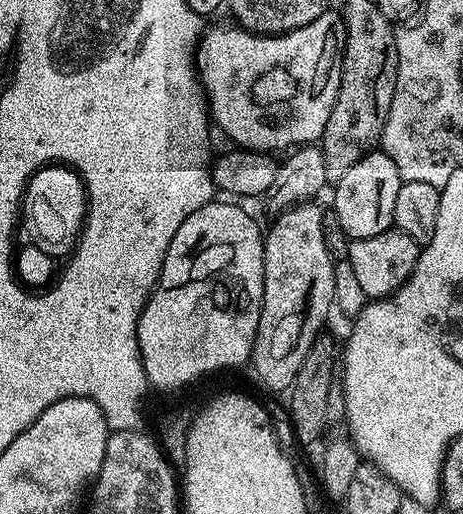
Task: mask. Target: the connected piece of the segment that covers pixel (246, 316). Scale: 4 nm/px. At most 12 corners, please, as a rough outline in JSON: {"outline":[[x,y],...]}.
{"outline":[[233,200],[179,224],[141,310],[152,389],[252,359],[265,240]]}

